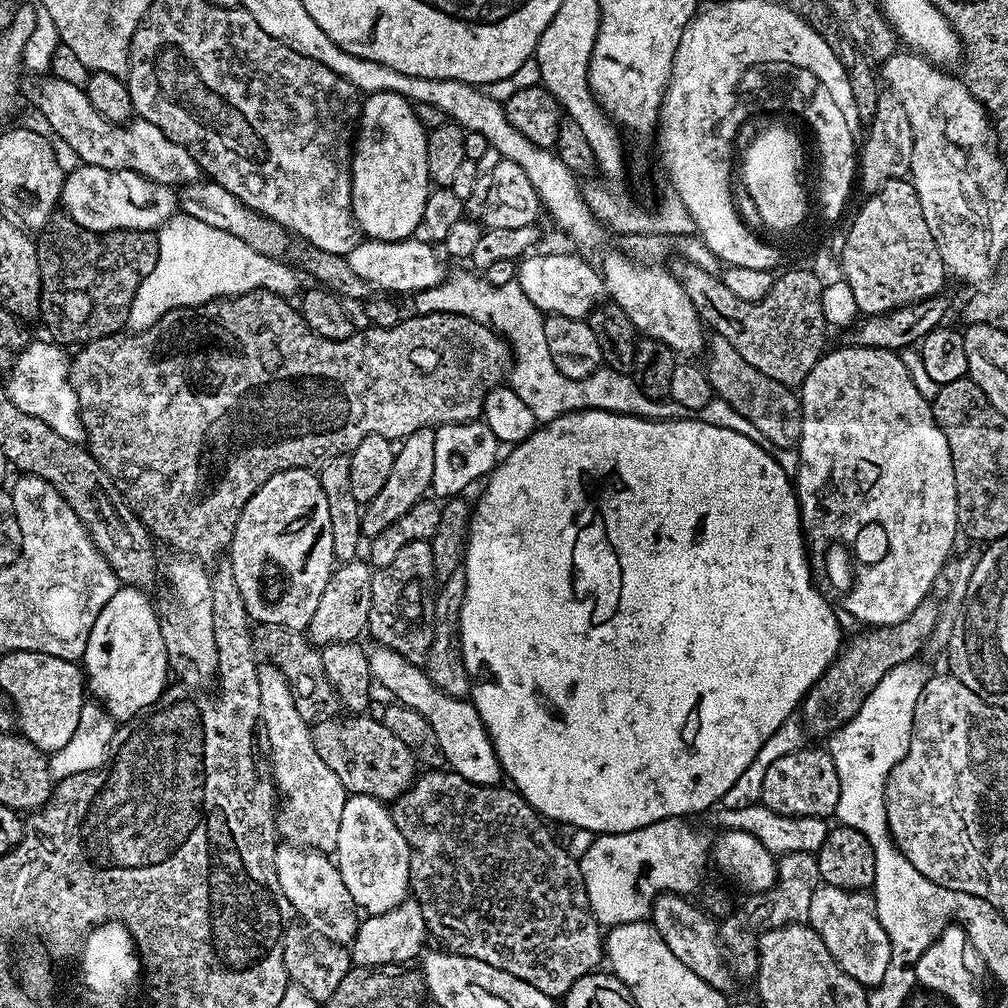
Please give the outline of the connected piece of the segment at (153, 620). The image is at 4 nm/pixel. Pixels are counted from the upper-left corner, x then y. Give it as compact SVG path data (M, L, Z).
M131 586L117 587L114 598L102 606L102 614L98 614L98 622L94 622L94 630L90 630L90 642L86 642L86 650L82 661L82 671L86 677L86 688L92 692L100 707L108 711L117 722L131 720L141 712L151 709L156 700L164 692L164 683L170 677L166 646L162 642L162 630L157 609L148 601L149 593L142 588Z

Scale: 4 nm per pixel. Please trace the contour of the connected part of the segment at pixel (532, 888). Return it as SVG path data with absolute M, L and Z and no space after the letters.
M424 770L399 798L391 801L390 811L394 818L394 826L402 830L402 838L406 838L409 846L408 887L418 906L422 906L422 918L426 918L429 937L440 943L437 945L443 946L449 952L457 952L460 956L478 958L478 962L486 962L498 970L506 970L506 974L514 974L514 978L522 978L522 982L530 982L530 986L542 990L542 994L553 998L562 998L568 993L570 986L578 982L578 978L589 976L601 967L606 956L606 940L602 935L602 925L592 913L579 859L575 855L572 857L552 837L552 832L548 829L551 827L545 823L540 813L530 807L519 792L508 786L478 785L451 770Z

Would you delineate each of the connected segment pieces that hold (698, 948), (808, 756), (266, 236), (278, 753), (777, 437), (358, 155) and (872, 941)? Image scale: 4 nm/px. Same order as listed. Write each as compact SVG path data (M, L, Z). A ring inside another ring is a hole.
M662 893L652 903L650 922L658 930L662 942L670 946L670 954L674 954L674 958L678 958L678 962L682 962L686 970L694 970L694 974L698 974L698 978L702 978L702 982L706 982L711 988L717 988L725 994L731 993L734 975L720 943L717 921L703 907L696 905L695 908L688 899L684 894Z
M805 746L796 752L783 754L767 767L759 803L782 815L828 818L835 813L839 797L840 779L831 751L827 747Z
M199 180L183 185L178 194L178 206L183 215L192 217L214 229L226 230L227 233L234 234L267 260L280 260L283 252L288 248L290 233L287 228L266 218L260 212L245 207L240 199L235 198L234 194L230 194L221 184Z
M271 662L261 663L259 669L262 722L266 726L268 755L272 761L272 779L276 782L279 796L276 831L285 841L325 854L335 853L338 842L338 826L342 826L342 810L346 806L350 794L344 789L342 782L338 782L338 774L334 774L334 770L330 770L330 766L326 766L326 762L322 762L321 755L314 748L309 721L302 718L284 675Z
M713 335L706 344L706 375L708 385L719 399L726 401L742 418L754 422L762 434L774 446L779 448L795 449L800 443L800 397L793 389L786 387L782 382L774 382L774 378L766 378L762 370L754 370L726 338Z
M369 92L363 97L360 106L358 123L354 129L354 147L350 167L352 169L352 213L356 219L356 227L369 240L406 240L415 234L415 228L422 222L422 210L426 210L426 198L430 191L430 181L426 170L426 142L428 132L417 118L413 103L397 92Z
M820 884L813 892L807 923L822 938L846 974L867 988L881 984L892 957L892 944L877 918L876 899L871 893Z

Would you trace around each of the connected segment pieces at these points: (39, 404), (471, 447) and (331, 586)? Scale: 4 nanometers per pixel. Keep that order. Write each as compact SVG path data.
M47 339L36 340L27 345L17 355L16 363L7 373L8 396L26 414L34 418L42 418L50 430L62 434L62 438L77 442L85 439L84 423L80 420L80 407L78 394L74 390L70 379L70 356L59 344L49 342Z
M483 422L442 424L435 429L435 433L434 478L430 489L433 497L459 497L475 480L483 481L496 467L502 445L497 440L494 430L490 430L490 426L486 426Z
M360 558L333 567L330 582L326 582L326 590L322 590L318 610L314 610L314 618L310 618L306 629L308 639L317 648L322 649L328 644L337 644L338 642L359 641L360 635L363 637L367 633L372 573L373 569Z

